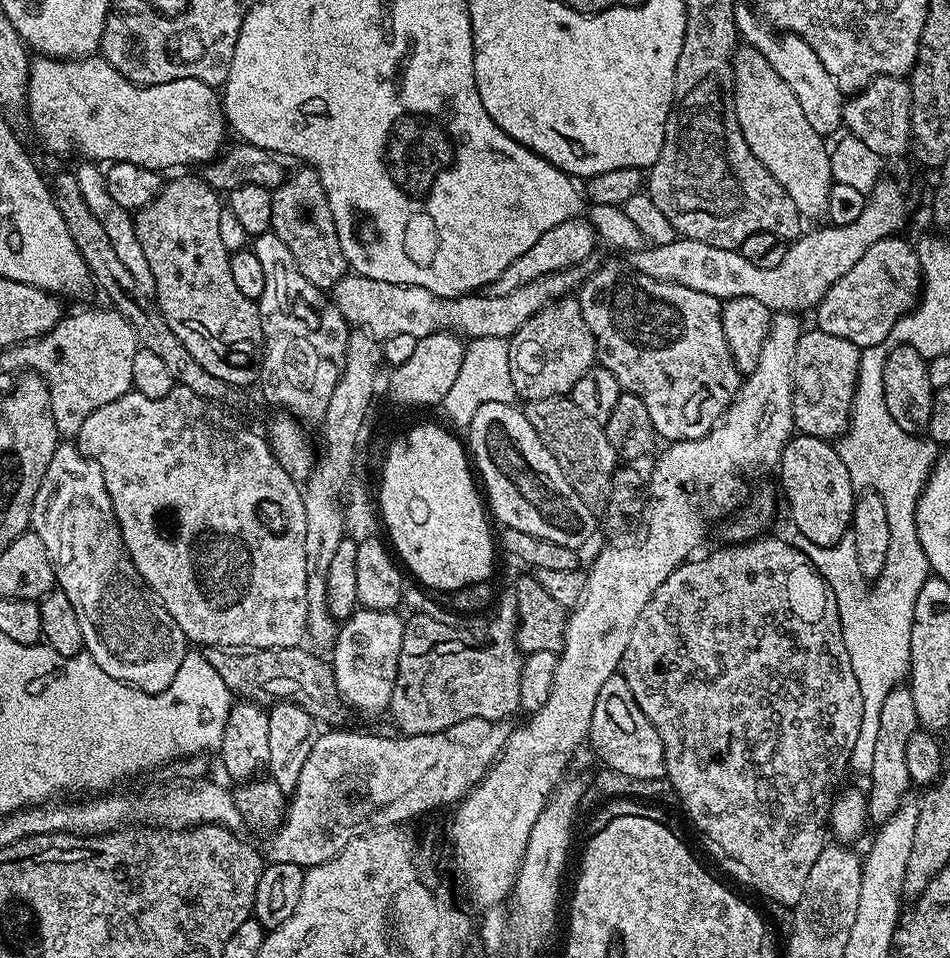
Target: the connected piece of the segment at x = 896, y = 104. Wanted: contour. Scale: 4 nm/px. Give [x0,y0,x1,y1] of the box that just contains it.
[843,76,912,158]

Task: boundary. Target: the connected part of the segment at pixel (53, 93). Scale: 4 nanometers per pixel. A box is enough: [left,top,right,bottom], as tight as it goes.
[26,54,226,170]

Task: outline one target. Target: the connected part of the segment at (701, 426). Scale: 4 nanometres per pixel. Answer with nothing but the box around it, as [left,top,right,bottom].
[578,264,742,441]

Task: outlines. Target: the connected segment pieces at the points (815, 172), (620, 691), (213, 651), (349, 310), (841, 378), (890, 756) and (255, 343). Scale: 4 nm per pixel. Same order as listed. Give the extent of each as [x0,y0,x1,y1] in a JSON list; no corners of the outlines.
[[732,47,833,220],[587,674,664,779],[203,647,346,726],[330,267,581,342],[792,330,861,441],[866,686,920,826],[135,175,264,386]]

